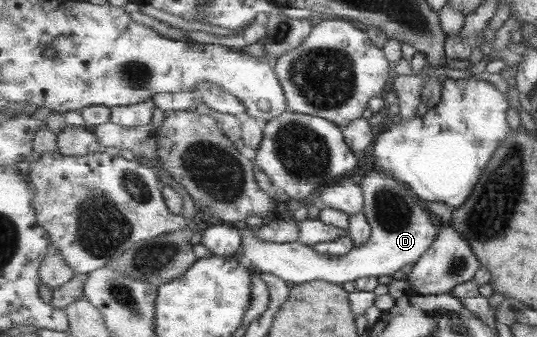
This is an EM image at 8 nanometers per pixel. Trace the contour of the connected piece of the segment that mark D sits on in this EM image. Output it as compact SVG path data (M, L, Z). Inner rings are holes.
M363 170L360 185L364 194L365 217L372 229L371 239L367 244L356 247L345 256L331 257L321 255L316 248L305 246L299 241L278 244L259 240L251 228L240 226L243 232L241 253L261 273L273 274L295 286L319 281L341 285L346 282L355 283L359 278L392 277L395 272L403 270L404 266L419 263L439 235L433 215L423 207L423 201L408 184L383 171Z

